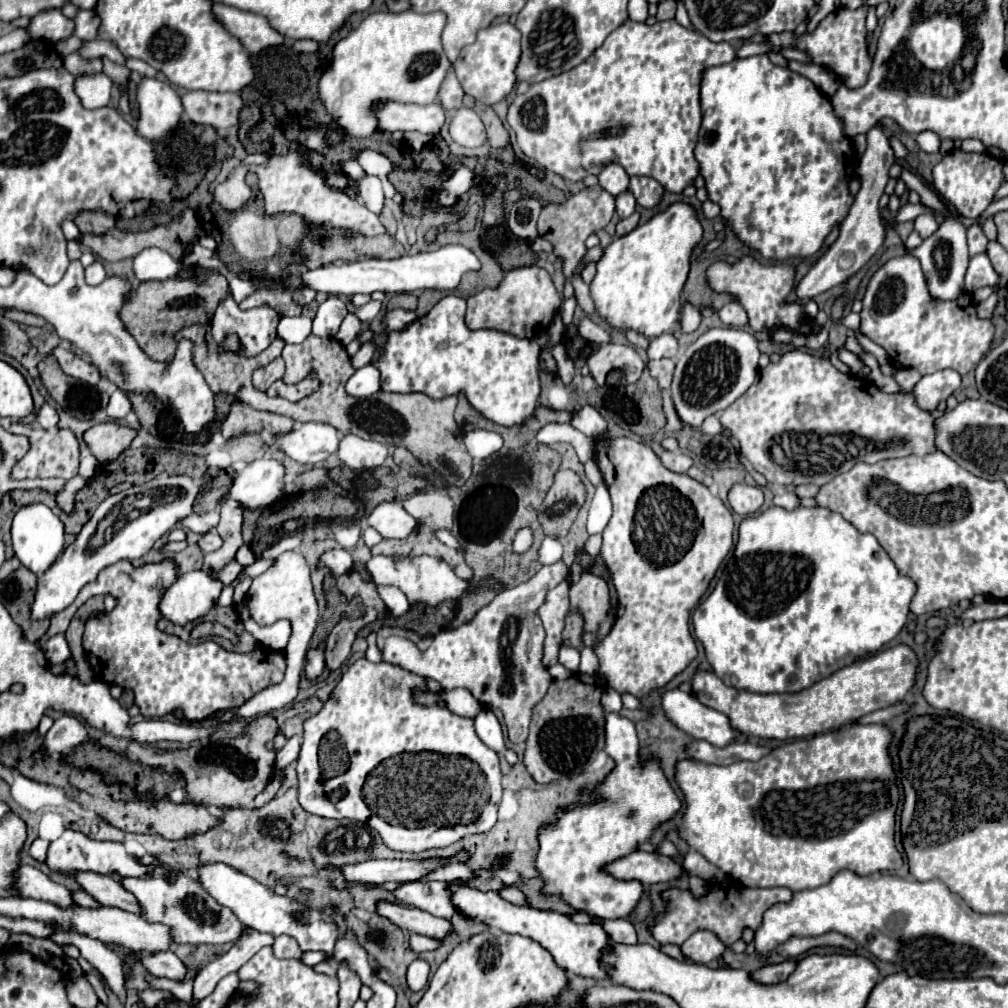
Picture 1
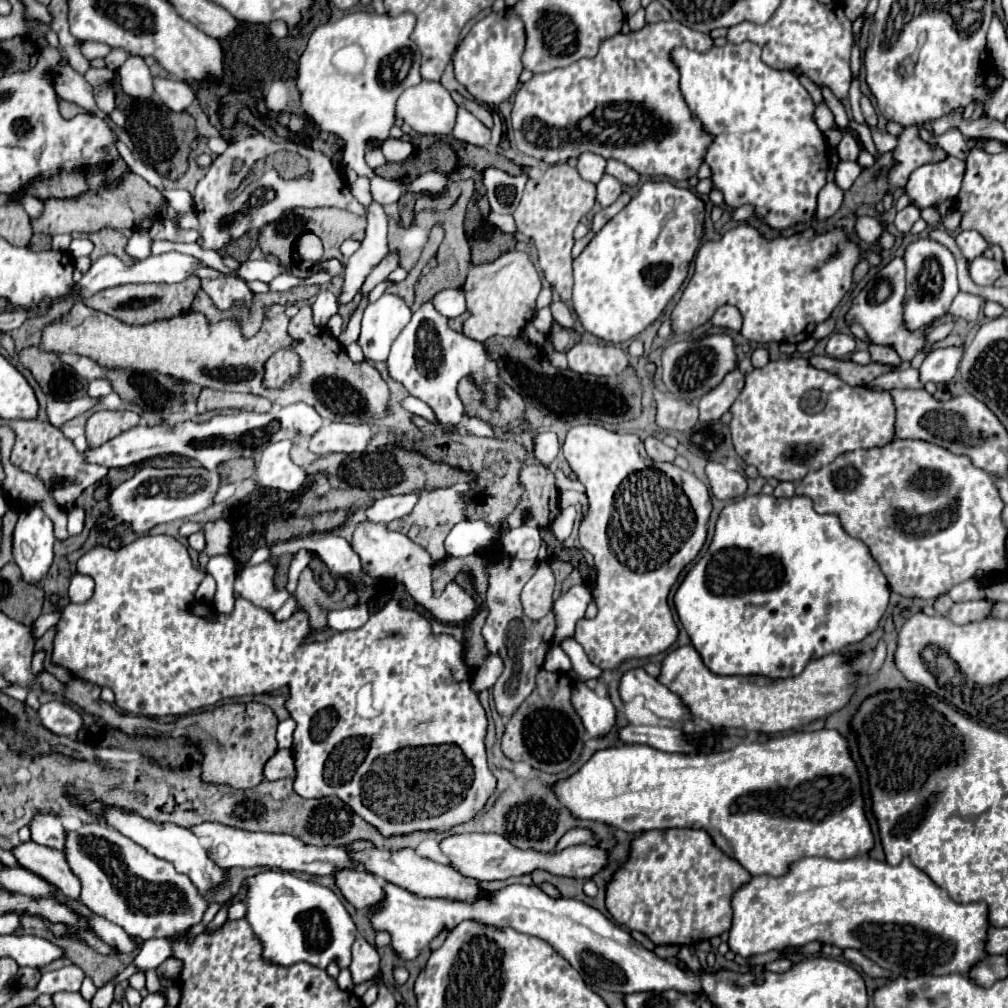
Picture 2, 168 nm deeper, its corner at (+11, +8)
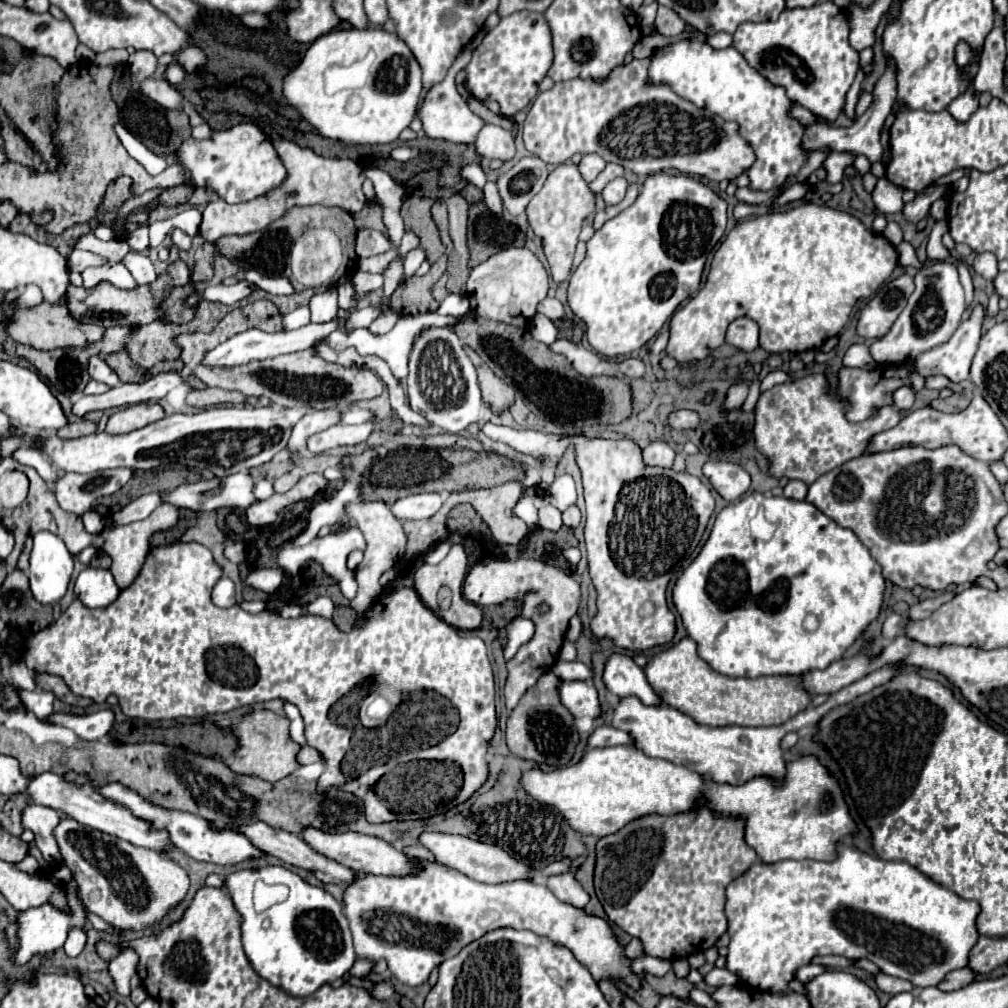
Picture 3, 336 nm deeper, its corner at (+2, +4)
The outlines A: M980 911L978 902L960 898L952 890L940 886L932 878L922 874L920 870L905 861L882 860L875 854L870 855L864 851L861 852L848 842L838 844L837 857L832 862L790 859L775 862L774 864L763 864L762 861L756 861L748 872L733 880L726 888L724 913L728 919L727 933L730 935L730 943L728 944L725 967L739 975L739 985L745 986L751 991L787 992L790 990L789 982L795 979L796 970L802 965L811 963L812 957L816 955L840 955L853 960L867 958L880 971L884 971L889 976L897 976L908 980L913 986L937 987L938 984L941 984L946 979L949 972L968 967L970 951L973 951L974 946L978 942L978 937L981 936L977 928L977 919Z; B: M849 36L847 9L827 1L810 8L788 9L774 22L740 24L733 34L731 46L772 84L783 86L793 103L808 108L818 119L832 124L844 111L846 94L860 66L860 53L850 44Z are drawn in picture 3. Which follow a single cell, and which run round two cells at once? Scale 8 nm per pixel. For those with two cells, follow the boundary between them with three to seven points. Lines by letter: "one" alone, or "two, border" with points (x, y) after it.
A: one
B: one

